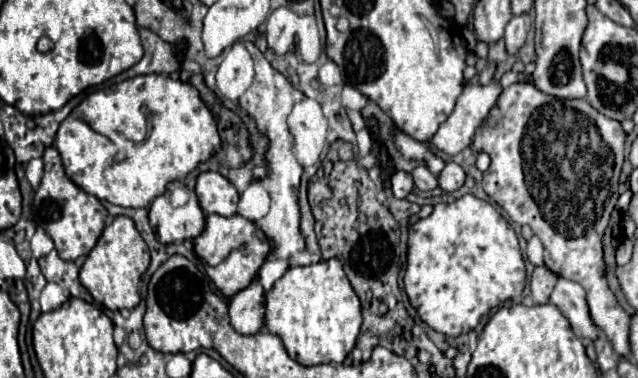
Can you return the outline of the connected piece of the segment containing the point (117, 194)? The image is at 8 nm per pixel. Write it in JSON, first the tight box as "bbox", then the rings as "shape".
{"bbox":[55,74,221,208],"shape":[[[165,74],[135,76],[87,94],[85,100],[65,118],[55,138],[55,148],[63,158],[67,176],[79,188],[97,196],[99,200],[125,208],[149,208],[157,196],[163,196],[169,182],[183,180],[201,162],[207,162],[215,152],[221,150],[217,122],[203,100],[197,98],[199,94],[195,86]]]}

